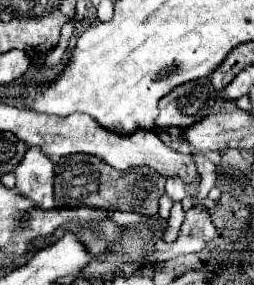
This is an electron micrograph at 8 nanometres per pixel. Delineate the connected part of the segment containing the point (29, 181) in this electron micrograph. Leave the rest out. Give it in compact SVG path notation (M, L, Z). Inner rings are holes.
M30 147L16 167L16 193L32 199L42 209L54 207L54 163L40 149Z

